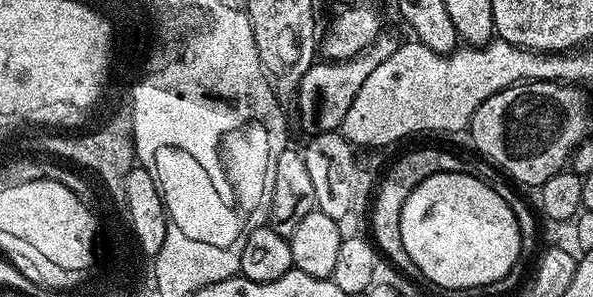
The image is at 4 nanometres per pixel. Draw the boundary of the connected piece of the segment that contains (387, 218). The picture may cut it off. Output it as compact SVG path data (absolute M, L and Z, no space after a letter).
M427 146L417 150L411 150L401 155L394 163L384 171L376 185L373 194L373 207L369 212L370 235L373 243L384 257L387 256L408 276L411 280L420 279L417 266L413 258L405 254L405 242L401 242L401 210L404 208L405 200L409 194L425 180L437 173L459 173L468 171L469 165L459 156L441 148Z

